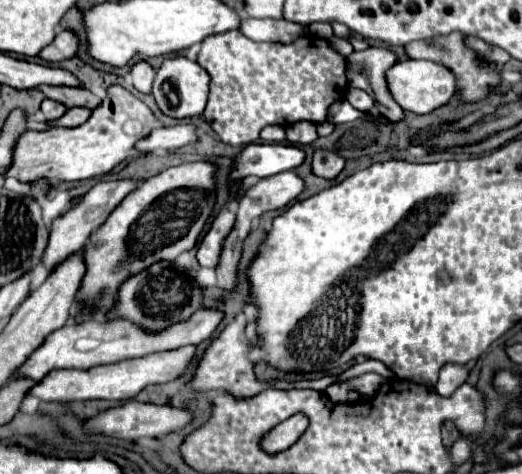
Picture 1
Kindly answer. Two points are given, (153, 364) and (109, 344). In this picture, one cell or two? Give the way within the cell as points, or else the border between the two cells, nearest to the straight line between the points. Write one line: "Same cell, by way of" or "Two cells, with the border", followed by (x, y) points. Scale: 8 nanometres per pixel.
Two cells, with the border (61, 369), (93, 370), (94, 367), (124, 362), (126, 359), (139, 359), (148, 355), (161, 354), (164, 351), (180, 349), (180, 347), (196, 346)

